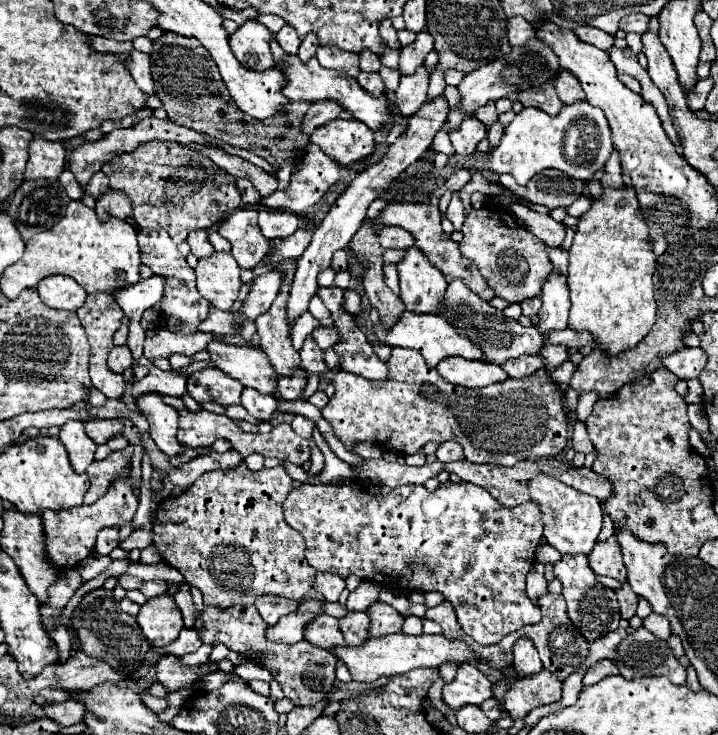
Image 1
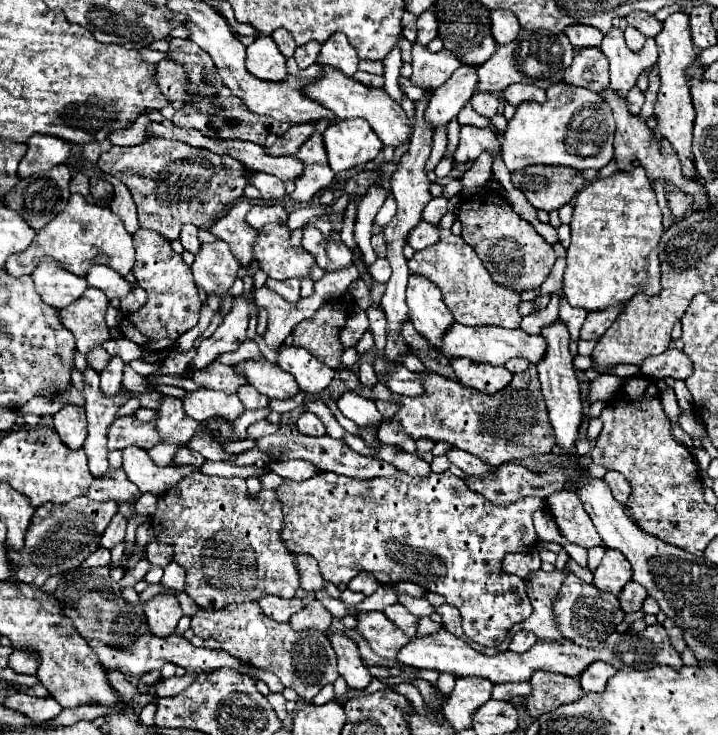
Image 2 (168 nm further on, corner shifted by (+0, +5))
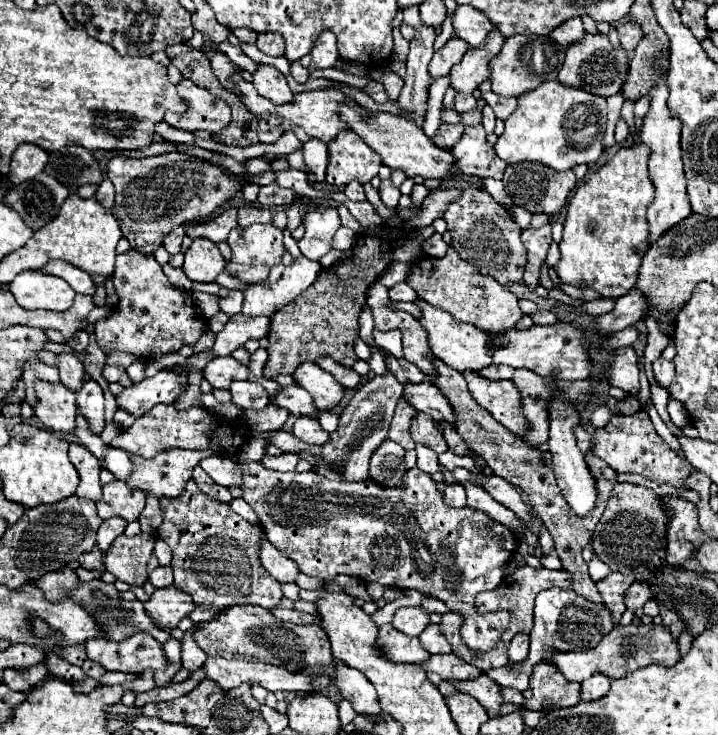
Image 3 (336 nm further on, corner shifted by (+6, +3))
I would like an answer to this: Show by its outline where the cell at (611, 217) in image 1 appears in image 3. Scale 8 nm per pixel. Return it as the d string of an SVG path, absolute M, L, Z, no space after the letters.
M644 143L622 147L604 167L580 185L568 205L556 275L574 287L590 287L602 297L618 299L638 281L638 269L648 251L646 209L652 203L652 181L646 171L650 149Z

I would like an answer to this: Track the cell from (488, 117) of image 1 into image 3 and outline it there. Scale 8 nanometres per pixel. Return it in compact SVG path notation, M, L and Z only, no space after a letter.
M456 93L454 97L454 109L458 113L464 113L464 111L472 111L476 107L476 99L472 95L464 95L464 93Z

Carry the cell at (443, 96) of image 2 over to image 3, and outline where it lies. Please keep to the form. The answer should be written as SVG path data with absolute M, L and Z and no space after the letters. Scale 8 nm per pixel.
M494 29L488 35L488 45L482 45L480 49L470 47L468 53L464 55L462 63L458 63L450 71L452 87L466 95L470 95L474 89L478 89L480 81L484 81L484 77L488 77L488 61L492 61L492 57L496 57L496 53L500 53L502 45L504 45L504 35L500 35L498 29Z

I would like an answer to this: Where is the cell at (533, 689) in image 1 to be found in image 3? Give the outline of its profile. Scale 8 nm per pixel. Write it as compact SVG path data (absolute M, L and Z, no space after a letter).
M542 661L534 667L530 679L530 697L524 699L526 709L542 711L542 701L552 699L556 707L572 707L580 701L580 683L562 677L556 665Z

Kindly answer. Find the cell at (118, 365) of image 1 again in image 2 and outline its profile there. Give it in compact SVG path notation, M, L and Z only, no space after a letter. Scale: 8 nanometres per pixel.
M110 357L106 369L100 373L100 387L106 395L114 395L122 385L122 371L126 363L120 357Z

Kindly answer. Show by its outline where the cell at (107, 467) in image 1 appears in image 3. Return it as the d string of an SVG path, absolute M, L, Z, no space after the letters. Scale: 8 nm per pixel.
M112 481L104 485L102 501L96 503L96 509L102 519L118 515L130 523L130 521L136 521L138 515L142 513L146 503L144 497L146 495L140 491L130 491L124 481Z

